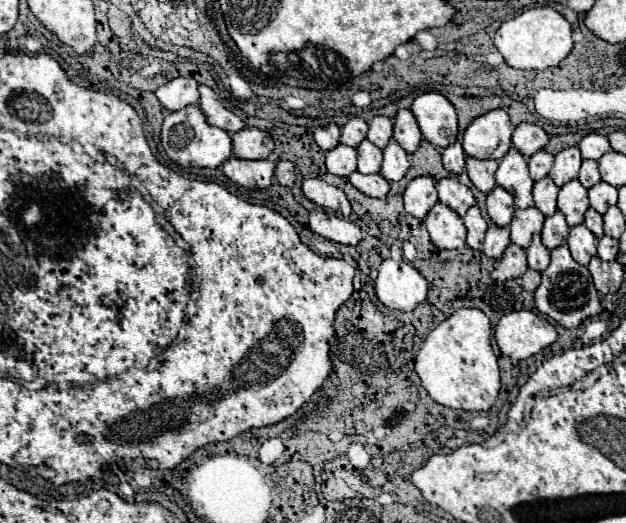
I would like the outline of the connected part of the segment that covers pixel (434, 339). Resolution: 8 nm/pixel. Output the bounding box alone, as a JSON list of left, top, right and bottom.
[415,308,499,412]

